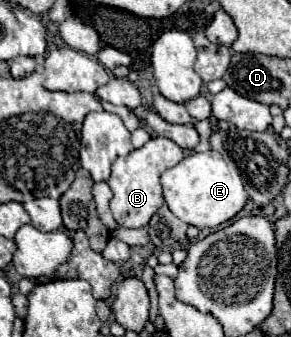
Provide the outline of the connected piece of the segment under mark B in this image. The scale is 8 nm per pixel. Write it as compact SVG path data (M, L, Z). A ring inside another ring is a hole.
M151 137L143 147L131 151L129 155L113 163L109 177L109 187L113 191L111 213L115 221L123 227L145 227L153 213L163 205L163 191L159 177L165 169L177 165L185 157L185 151L167 137Z

